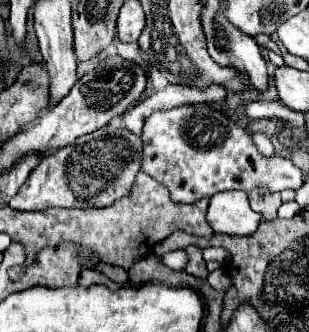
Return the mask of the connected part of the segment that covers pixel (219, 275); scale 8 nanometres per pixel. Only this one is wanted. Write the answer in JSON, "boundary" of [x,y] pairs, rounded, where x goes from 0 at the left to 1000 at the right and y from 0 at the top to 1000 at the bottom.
{"boundary":[[[712,804],[712,810],[699,810],[699,816],[686,816],[680,828],[673,828],[673,852],[699,870],[699,877],[718,877],[718,883],[731,883],[738,870],[744,870],[744,834],[731,828],[731,816]]]}

